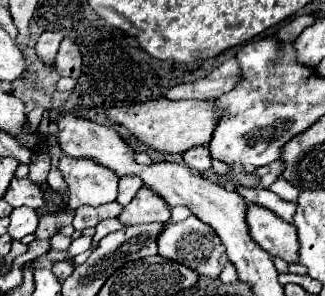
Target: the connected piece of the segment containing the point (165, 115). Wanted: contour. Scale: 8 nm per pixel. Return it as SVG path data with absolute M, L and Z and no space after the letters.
M159 98L159 100L149 100L143 104L111 106L111 108L105 108L105 116L111 122L127 128L137 142L141 142L161 154L173 154L173 152L183 154L187 148L201 146L211 140L217 114L215 114L215 108L211 108L211 104L207 100L205 102L203 100L171 102L165 98Z

